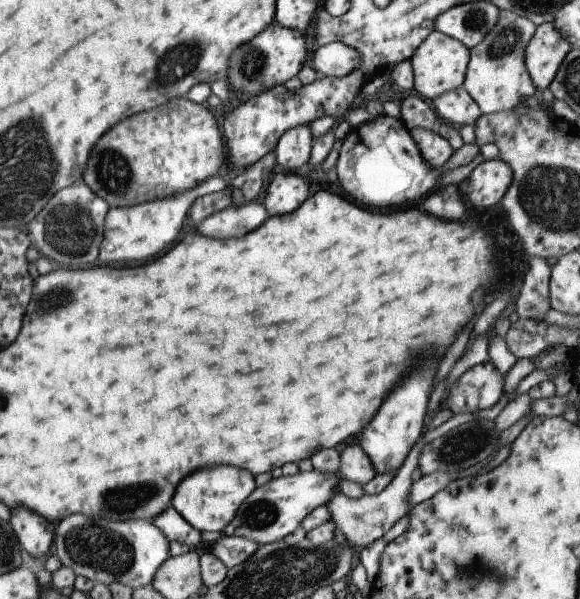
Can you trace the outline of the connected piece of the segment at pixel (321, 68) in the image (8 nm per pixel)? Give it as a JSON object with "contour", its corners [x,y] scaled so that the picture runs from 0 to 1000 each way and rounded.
{"contour":[[[569,70],[541,88],[541,115],[553,129],[591,130],[621,112],[624,92],[590,70]]]}

